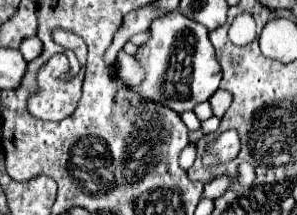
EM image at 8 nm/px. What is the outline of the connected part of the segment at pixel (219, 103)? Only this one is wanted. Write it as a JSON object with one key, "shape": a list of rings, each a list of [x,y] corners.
{"shape":[[[218,89],[208,101],[210,101],[212,109],[214,109],[214,115],[222,117],[226,113],[226,109],[230,107],[230,103],[232,103],[232,95],[228,91],[224,91],[224,89]]]}

